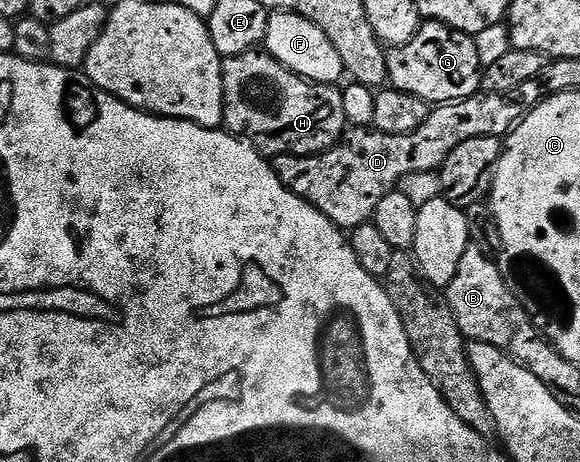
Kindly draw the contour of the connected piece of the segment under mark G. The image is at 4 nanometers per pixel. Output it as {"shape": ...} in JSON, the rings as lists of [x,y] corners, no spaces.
{"shape":[[[425,20],[405,45],[390,47],[385,52],[389,71],[388,83],[401,92],[418,96],[430,106],[453,104],[478,95],[481,87],[479,50],[475,50],[473,37],[466,32],[448,28],[438,20]]]}

